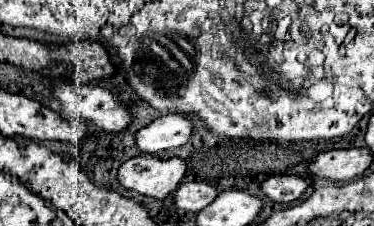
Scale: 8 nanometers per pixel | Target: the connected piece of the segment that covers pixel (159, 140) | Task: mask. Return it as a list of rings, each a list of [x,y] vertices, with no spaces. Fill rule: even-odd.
[[[167,114],[137,132],[137,148],[147,154],[185,146],[193,136],[193,124],[183,114]]]

